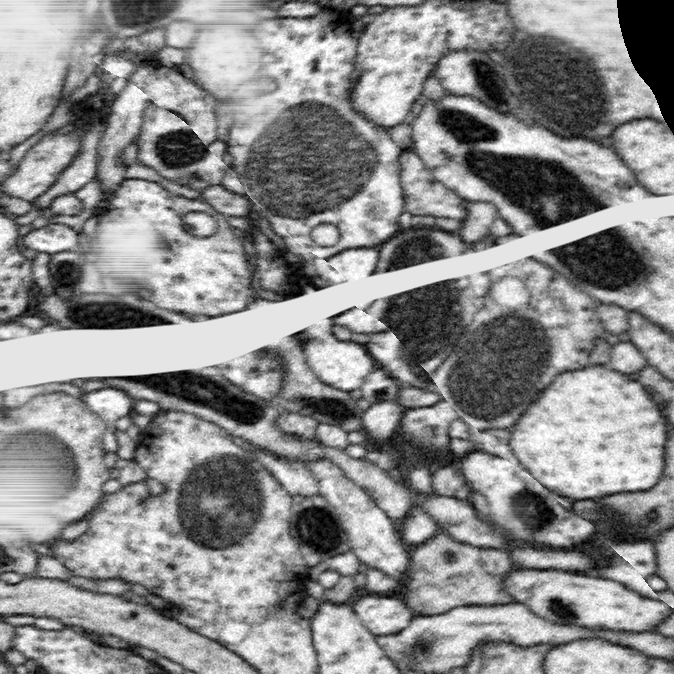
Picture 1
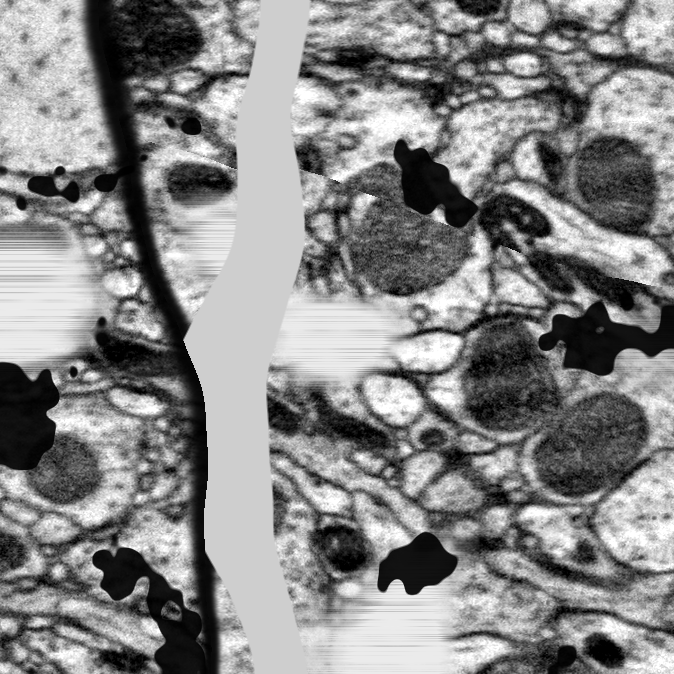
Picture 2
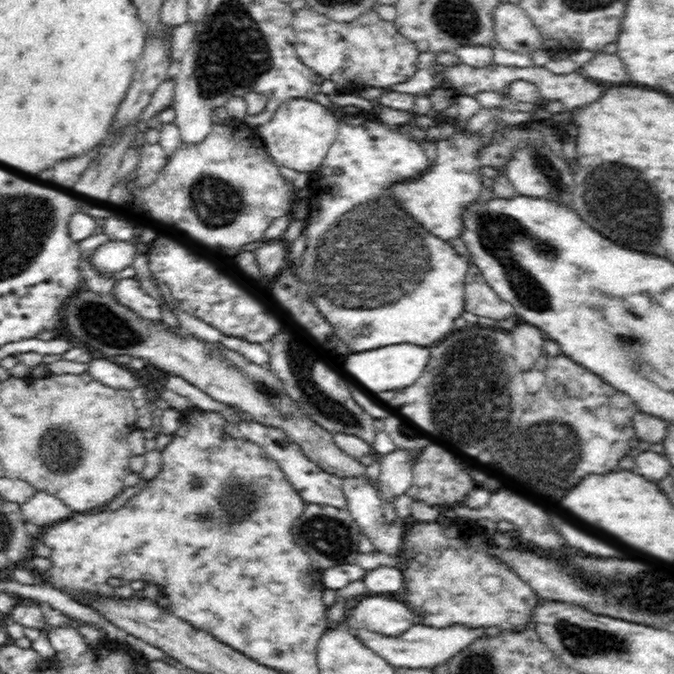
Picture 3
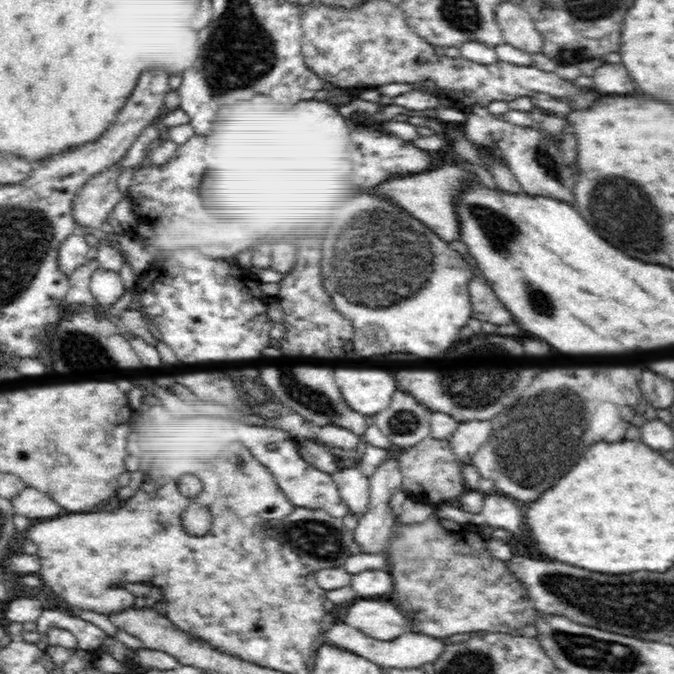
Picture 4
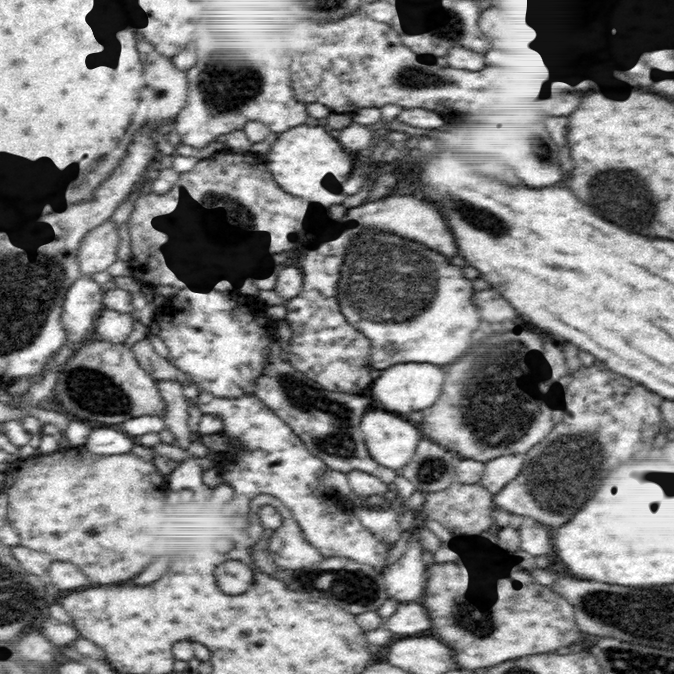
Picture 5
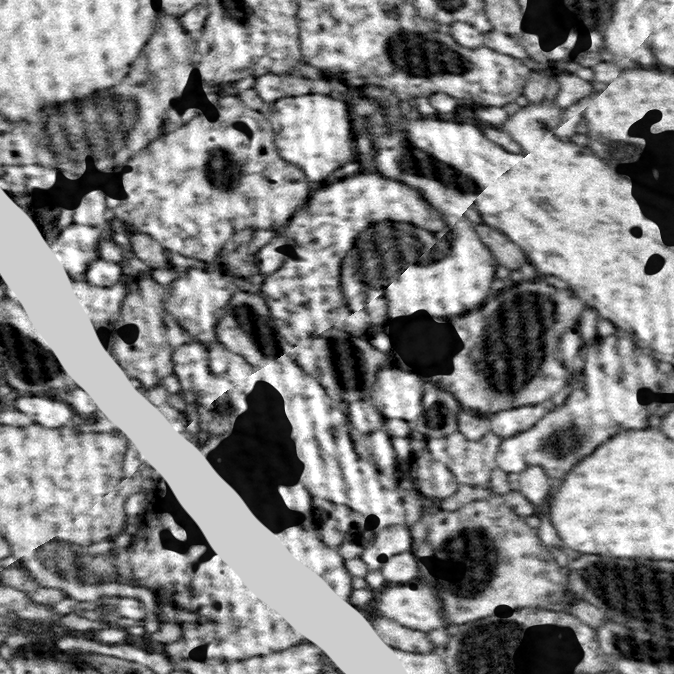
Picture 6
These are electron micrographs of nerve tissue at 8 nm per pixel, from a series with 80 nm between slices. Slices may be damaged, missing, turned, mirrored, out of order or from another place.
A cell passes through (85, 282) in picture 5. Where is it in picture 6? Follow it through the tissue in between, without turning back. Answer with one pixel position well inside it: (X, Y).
(72, 253)

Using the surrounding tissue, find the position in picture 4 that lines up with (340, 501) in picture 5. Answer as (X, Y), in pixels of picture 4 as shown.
(311, 452)

